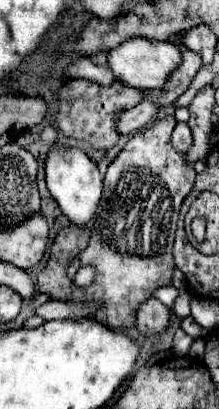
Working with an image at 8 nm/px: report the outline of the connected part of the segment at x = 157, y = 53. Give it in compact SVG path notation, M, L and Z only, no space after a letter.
M129 39L109 51L109 67L125 85L151 91L151 89L163 89L167 83L171 71L175 71L181 63L181 51L175 43L169 41L147 41L147 39Z

